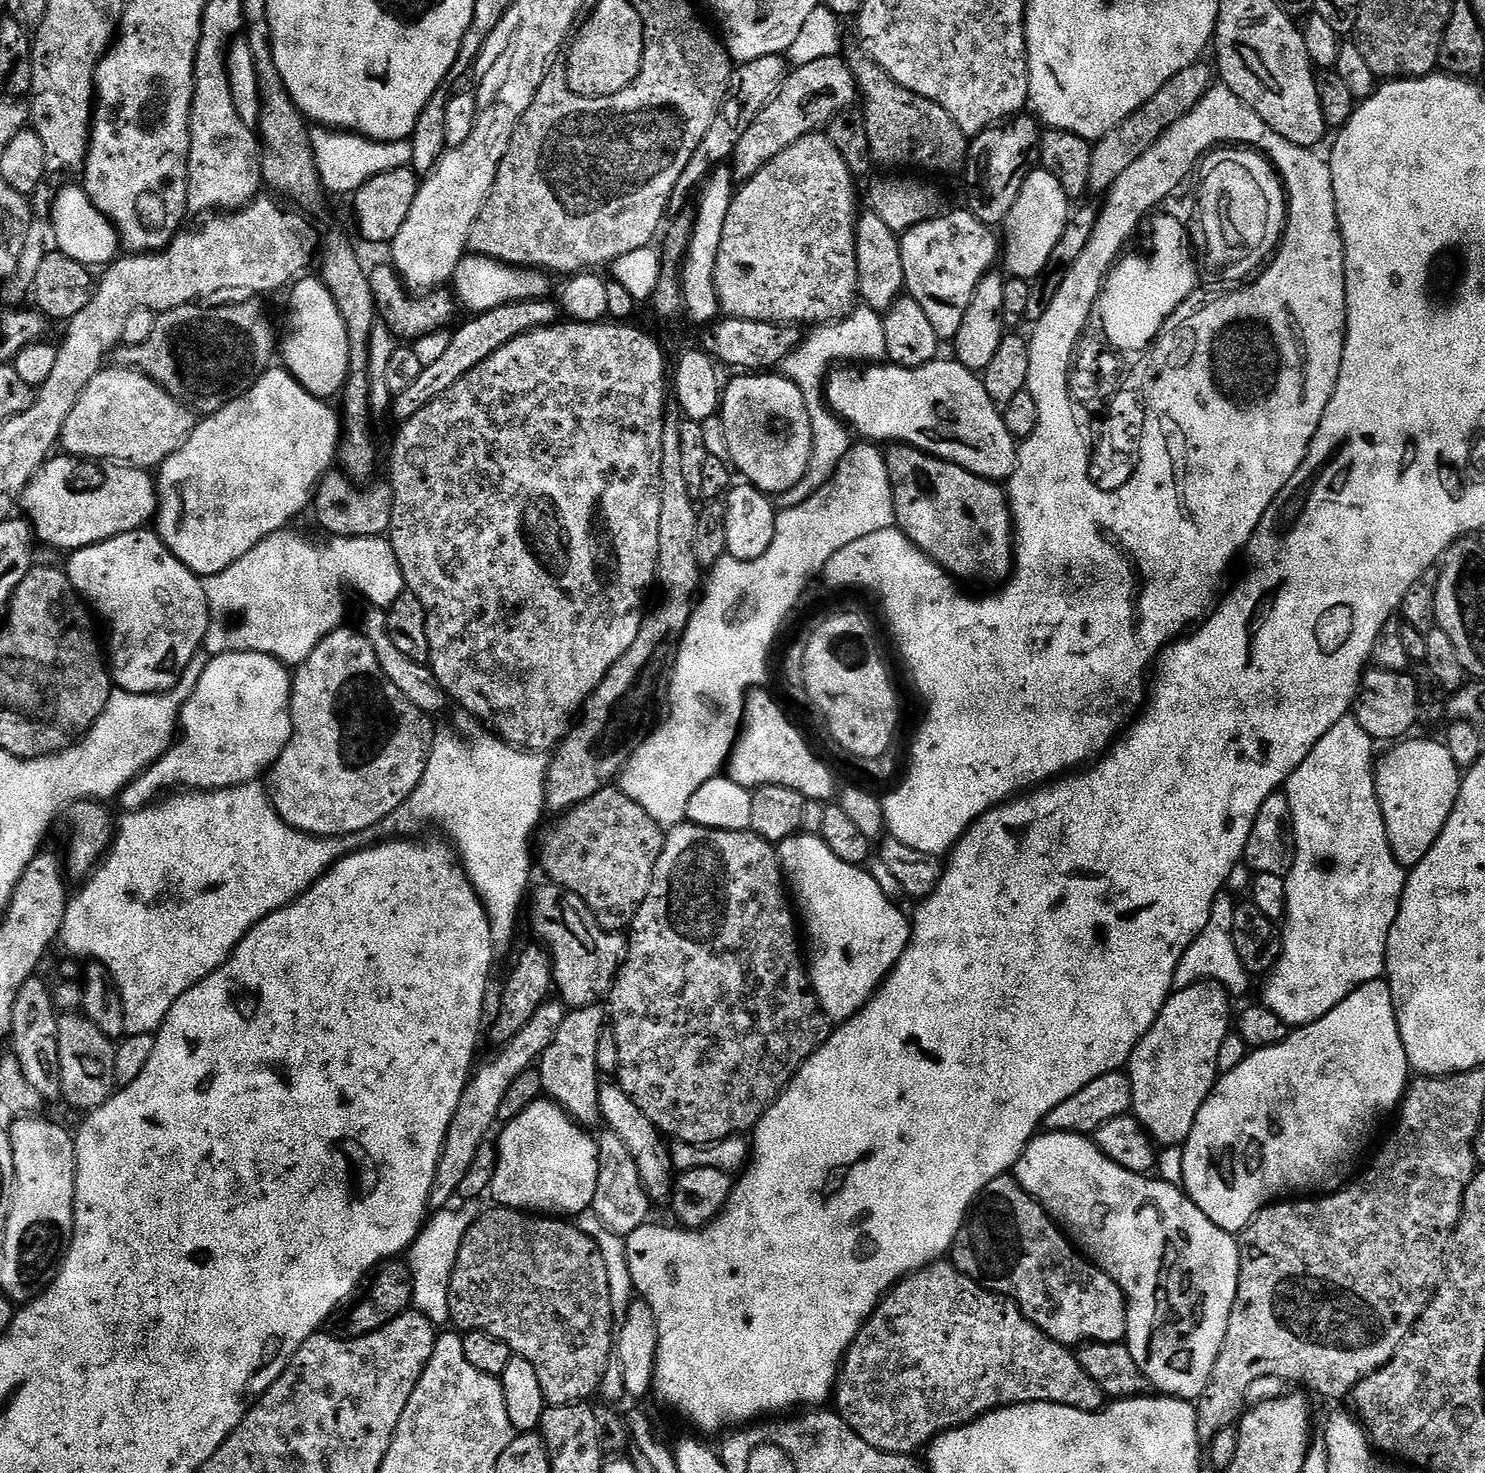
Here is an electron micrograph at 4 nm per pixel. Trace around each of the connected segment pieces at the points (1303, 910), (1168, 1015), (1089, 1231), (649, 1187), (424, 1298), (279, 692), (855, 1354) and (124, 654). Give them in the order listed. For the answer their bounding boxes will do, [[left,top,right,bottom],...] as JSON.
[[1262,718,1408,1026],[1126,983,1234,1146],[1014,1131,1240,1402],[600,1082,674,1201],[406,1199,486,1326],[119,652,293,812],[834,1262,1106,1456],[66,530,208,696]]

